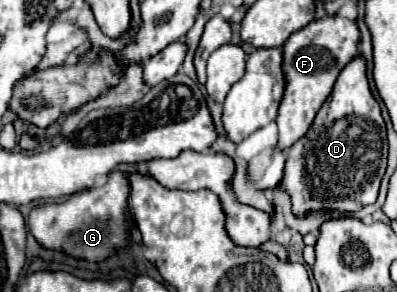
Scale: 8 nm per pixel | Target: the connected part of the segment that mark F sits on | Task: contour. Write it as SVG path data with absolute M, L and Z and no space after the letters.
M324 16L310 22L306 28L290 34L282 46L282 74L284 74L284 96L278 108L278 148L286 150L298 142L314 122L316 112L330 96L332 86L342 68L358 54L360 30L354 20L342 16Z

